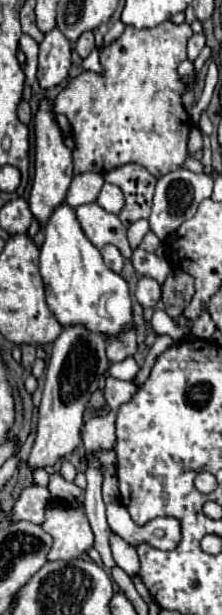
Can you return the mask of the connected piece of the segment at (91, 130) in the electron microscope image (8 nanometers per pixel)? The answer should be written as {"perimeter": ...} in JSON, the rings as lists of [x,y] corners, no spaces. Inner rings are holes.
{"perimeter":[[[171,20],[147,28],[125,28],[125,32],[101,52],[101,68],[103,74],[81,72],[77,78],[65,86],[53,104],[53,112],[65,114],[73,140],[73,174],[83,172],[109,172],[117,166],[135,162],[145,166],[155,178],[165,176],[167,172],[179,170],[187,158],[187,136],[191,128],[191,118],[181,104],[181,94],[185,92],[185,84],[177,74],[179,62],[187,58],[187,40],[193,36],[189,24],[173,24]]]}

